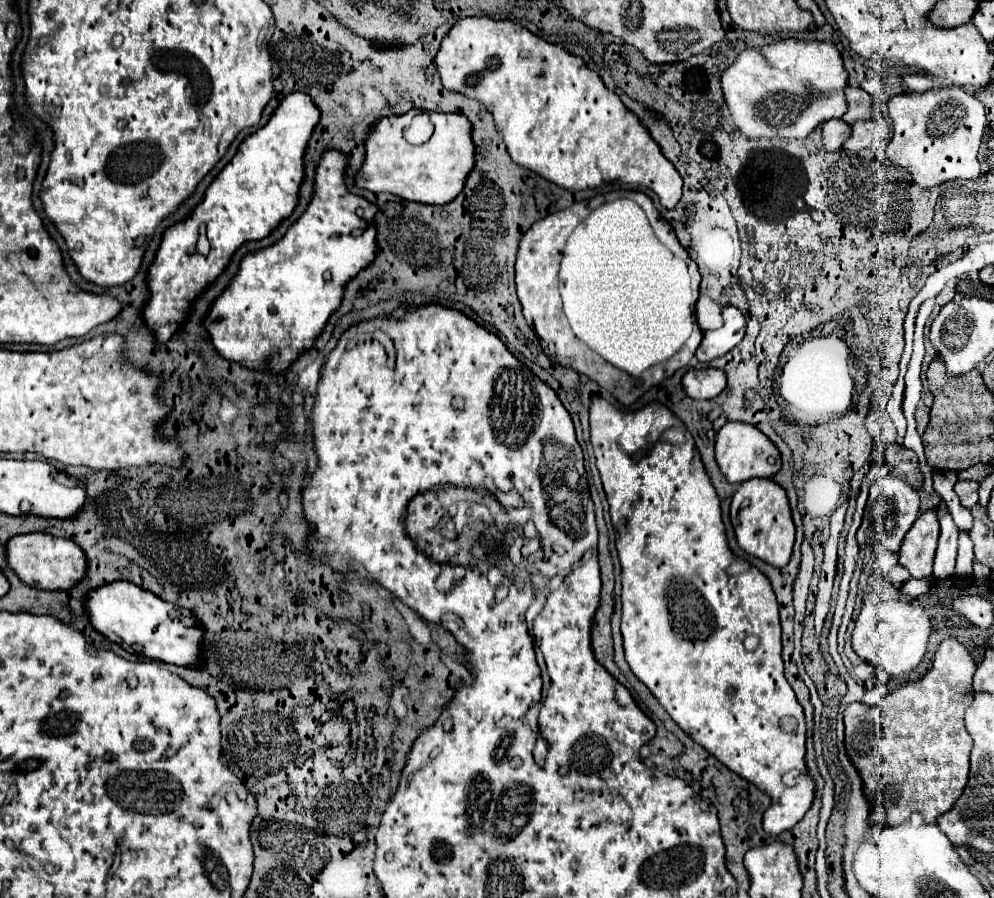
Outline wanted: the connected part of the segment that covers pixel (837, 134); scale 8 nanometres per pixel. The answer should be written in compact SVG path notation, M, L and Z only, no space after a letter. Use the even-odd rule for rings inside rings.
M827 120L823 124L823 148L829 152L841 150L849 134L851 134L851 124L843 120Z

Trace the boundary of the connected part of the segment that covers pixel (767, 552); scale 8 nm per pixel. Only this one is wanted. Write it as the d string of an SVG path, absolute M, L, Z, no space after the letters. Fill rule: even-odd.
M753 478L741 484L731 502L731 524L739 546L771 566L785 566L795 542L795 524L785 490L771 478Z

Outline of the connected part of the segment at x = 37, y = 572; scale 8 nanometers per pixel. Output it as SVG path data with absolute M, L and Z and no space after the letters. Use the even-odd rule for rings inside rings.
M23 534L7 542L7 560L23 584L41 590L69 590L87 574L87 556L79 544L51 534Z

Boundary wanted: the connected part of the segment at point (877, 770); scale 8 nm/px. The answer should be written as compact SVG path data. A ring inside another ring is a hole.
M947 638L941 642L931 672L927 672L919 682L911 682L901 686L885 696L881 706L867 706L861 702L853 702L845 710L845 746L847 754L853 760L855 768L863 778L863 790L871 800L875 796L875 788L883 796L883 804L887 808L887 822L891 826L903 824L909 820L913 812L925 816L927 824L933 824L937 816L951 810L957 798L963 794L963 788L969 778L969 754L971 754L971 736L965 728L965 708L973 700L971 680L975 674L977 662L971 658L965 646L961 646L955 638Z

